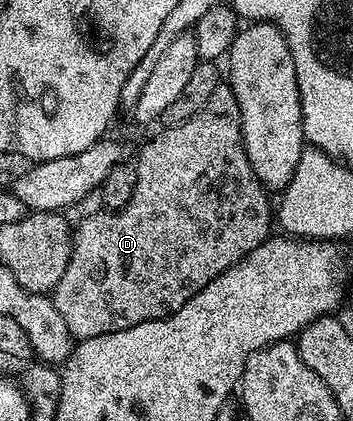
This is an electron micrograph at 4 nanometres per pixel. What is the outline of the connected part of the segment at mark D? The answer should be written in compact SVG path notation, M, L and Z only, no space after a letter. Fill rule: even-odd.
M220 84L216 88L216 92L212 92L212 96L208 96L208 104L204 108L200 108L200 112L196 112L196 116L177 124L167 125L162 129L166 130L160 131L155 138L148 139L138 154L136 192L132 192L132 200L128 200L126 207L117 212L90 214L79 226L77 223L76 229L73 231L68 268L64 272L64 276L60 276L60 284L56 284L56 288L52 291L52 297L56 312L60 312L60 316L64 316L64 324L68 324L68 332L76 340L104 336L108 332L120 332L124 328L132 328L136 324L160 320L169 314L174 314L180 308L184 308L184 304L188 304L188 300L192 300L192 296L196 296L196 292L200 292L209 282L216 280L216 276L220 276L225 270L232 268L237 262L241 262L248 256L248 252L252 252L252 248L256 248L261 242L271 237L271 195L256 176L256 172L248 160L248 152L244 148L242 139L240 104L230 85Z

